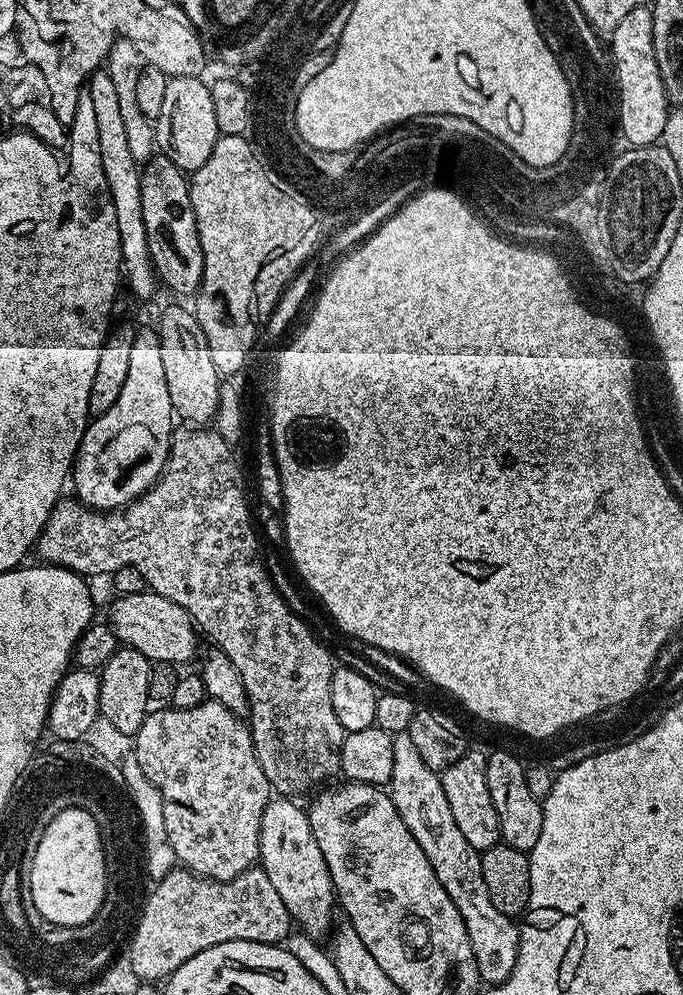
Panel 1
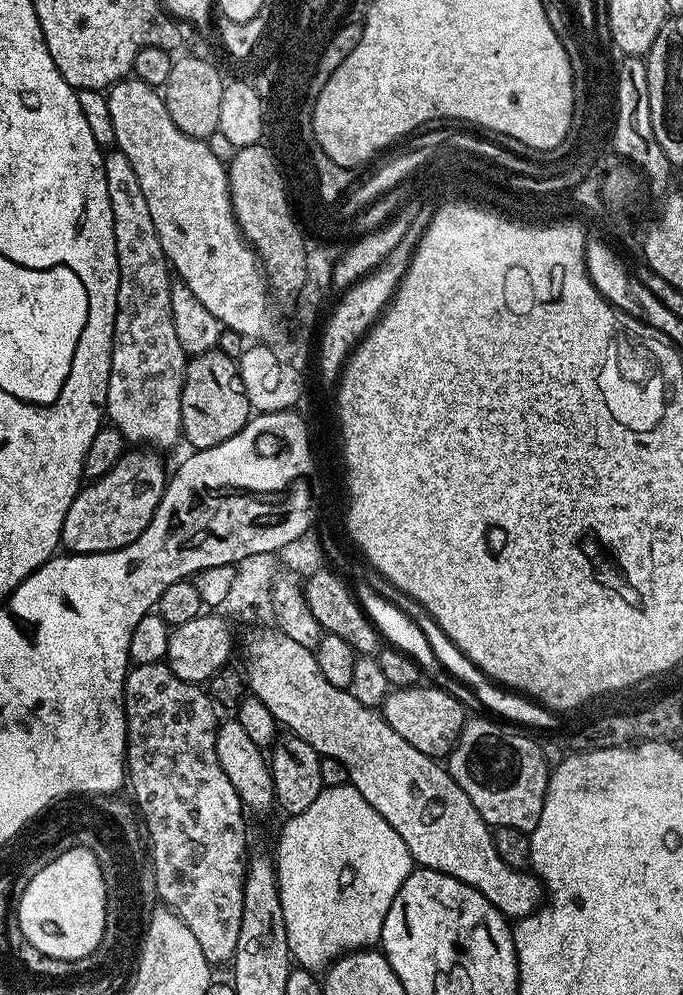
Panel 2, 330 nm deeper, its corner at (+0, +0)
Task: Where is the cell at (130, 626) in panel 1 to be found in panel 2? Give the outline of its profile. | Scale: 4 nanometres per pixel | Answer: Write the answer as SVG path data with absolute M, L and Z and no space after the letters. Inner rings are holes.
M279 630L252 632L244 640L242 668L246 673L247 691L258 697L266 710L270 710L277 725L284 727L285 724L291 735L314 746L321 756L329 756L344 764L352 787L362 794L362 798L366 798L366 802L370 802L370 806L374 806L374 810L378 810L378 814L382 814L382 818L386 818L386 822L390 822L390 826L394 826L394 830L398 830L398 838L406 842L406 850L410 850L413 861L419 867L438 870L466 882L506 918L529 916L541 907L546 896L544 885L535 875L506 866L506 862L498 858L498 850L492 841L493 829L480 817L478 810L474 810L474 802L466 798L466 790L454 782L445 765L439 759L422 754L422 750L414 750L406 738L394 734L379 711L362 706L351 690L330 686L322 670L318 670L313 649L294 642Z

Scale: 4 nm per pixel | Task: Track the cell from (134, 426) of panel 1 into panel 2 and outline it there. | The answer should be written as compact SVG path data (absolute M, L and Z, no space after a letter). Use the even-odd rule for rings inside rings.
M125 451L114 470L81 487L74 502L70 502L70 510L66 510L66 522L60 535L61 545L69 553L113 552L134 542L134 538L146 530L150 518L154 518L154 510L158 510L169 473L164 472L164 464L158 457L144 452L147 451Z

